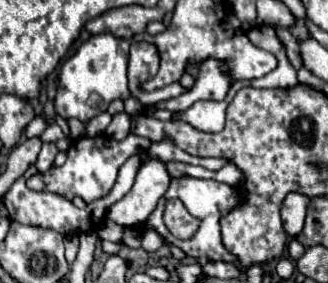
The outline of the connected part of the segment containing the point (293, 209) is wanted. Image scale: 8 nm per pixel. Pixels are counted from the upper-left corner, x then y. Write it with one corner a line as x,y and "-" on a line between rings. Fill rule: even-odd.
288,193
282,203
282,223
290,237
296,237
304,227
304,217
310,199
302,193

